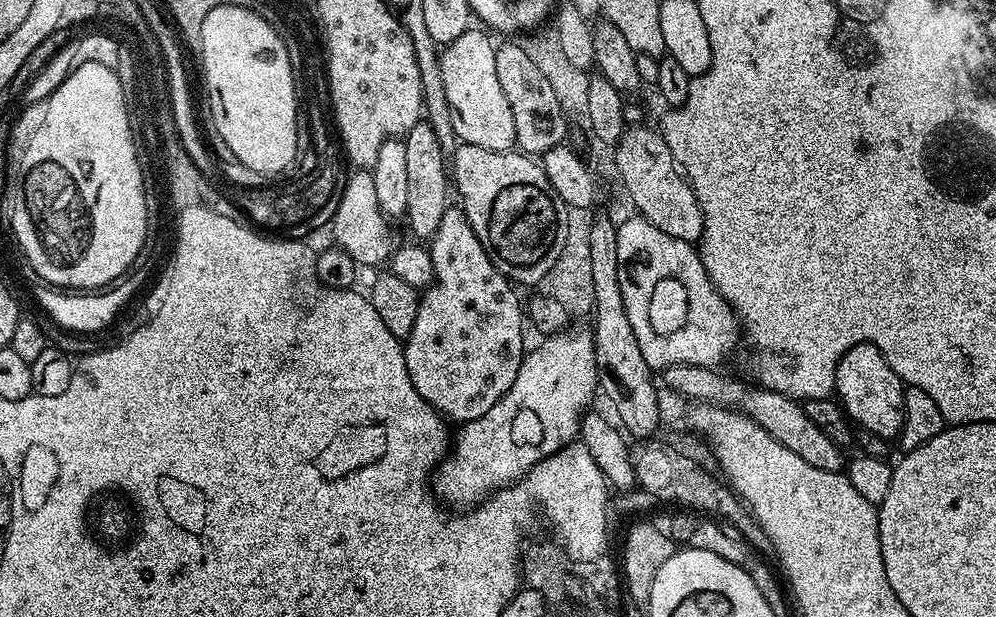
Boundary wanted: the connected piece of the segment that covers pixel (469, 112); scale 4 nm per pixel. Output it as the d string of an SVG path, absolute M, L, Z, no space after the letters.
M476 26L469 27L454 42L443 45L440 65L446 102L450 102L454 130L463 143L482 146L482 150L510 152L516 148L514 114L510 114L510 102L506 102L506 94L502 94L498 82L498 69L494 66L496 44L487 31L481 31Z

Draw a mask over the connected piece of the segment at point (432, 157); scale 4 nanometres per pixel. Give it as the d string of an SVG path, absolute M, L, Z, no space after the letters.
M426 122L415 124L403 137L406 146L406 174L408 175L408 192L406 201L406 221L415 239L420 242L431 240L438 230L442 216L450 207L450 170L446 161L446 153L438 142L438 134Z

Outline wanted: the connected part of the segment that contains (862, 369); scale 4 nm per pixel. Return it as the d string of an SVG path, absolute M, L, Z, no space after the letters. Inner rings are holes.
M859 344L842 354L836 371L835 395L853 425L887 441L899 437L904 425L905 391L904 381L890 370L890 362L873 344Z

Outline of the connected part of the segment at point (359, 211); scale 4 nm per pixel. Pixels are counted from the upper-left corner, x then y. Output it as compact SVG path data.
M356 170L348 181L343 181L338 192L336 211L332 213L330 221L333 224L335 247L346 250L350 258L358 266L364 264L382 265L392 256L392 228L389 217L380 211L378 194L374 190L371 171Z

